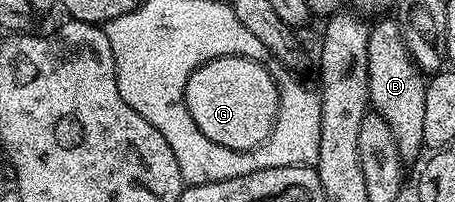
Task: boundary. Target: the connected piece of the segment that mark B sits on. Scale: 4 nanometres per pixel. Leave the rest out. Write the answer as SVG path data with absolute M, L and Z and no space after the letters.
M396 20L381 21L370 28L367 39L367 79L369 80L369 104L375 112L387 119L391 135L395 135L397 150L402 158L409 159L422 152L423 99L427 77L418 69L405 46L400 24Z

